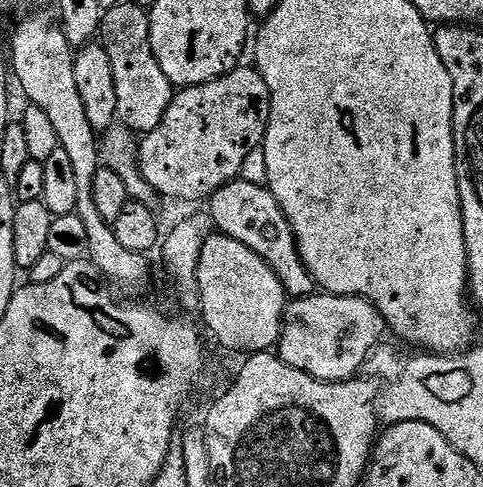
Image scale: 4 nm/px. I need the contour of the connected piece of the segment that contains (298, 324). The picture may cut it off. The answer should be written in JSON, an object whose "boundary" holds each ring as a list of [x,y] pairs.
{"boundary":[[[315,292],[307,298],[295,298],[287,301],[282,316],[282,332],[276,345],[279,358],[286,361],[292,368],[304,372],[321,382],[348,382],[355,377],[357,370],[366,365],[366,357],[373,352],[375,346],[383,341],[382,333],[388,327],[382,313],[370,302],[369,298],[353,298],[339,294]]]}

